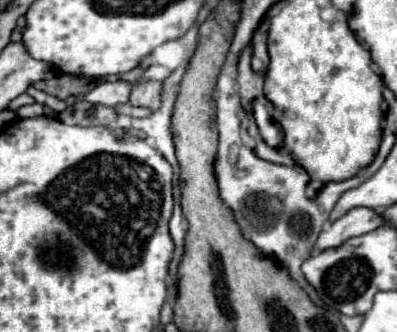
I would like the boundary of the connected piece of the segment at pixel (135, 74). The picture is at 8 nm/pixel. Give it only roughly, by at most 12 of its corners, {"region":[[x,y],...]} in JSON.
{"region":[[144,68],[120,76],[132,84],[130,104],[158,110],[162,82],[144,80]]}

